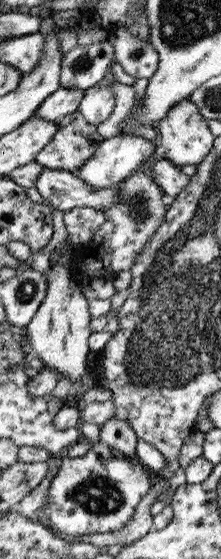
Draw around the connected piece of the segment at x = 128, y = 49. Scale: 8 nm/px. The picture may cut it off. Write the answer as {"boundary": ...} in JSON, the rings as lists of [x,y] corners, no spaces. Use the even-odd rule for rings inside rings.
{"boundary":[[[120,26],[110,37],[113,58],[127,75],[136,78],[150,79],[158,64],[157,52]]]}

